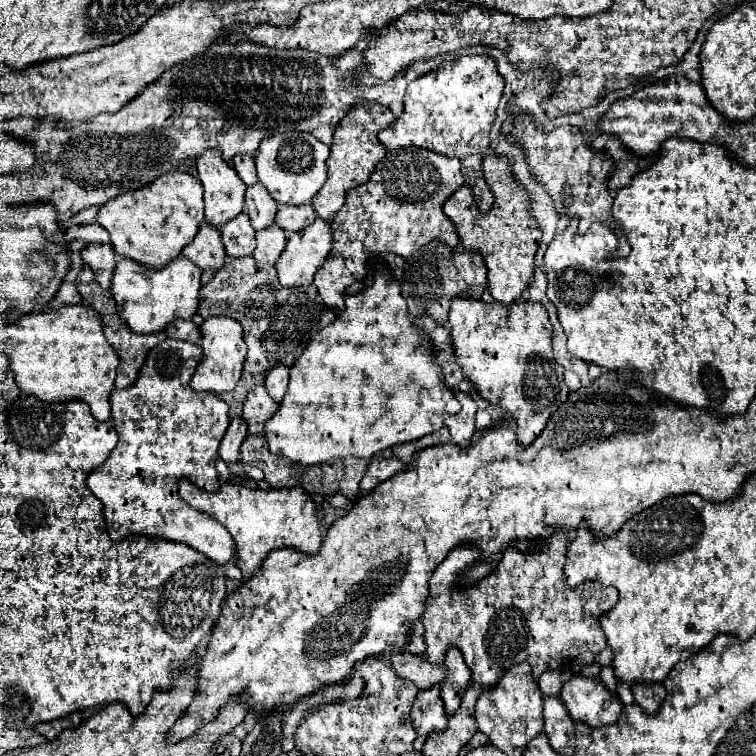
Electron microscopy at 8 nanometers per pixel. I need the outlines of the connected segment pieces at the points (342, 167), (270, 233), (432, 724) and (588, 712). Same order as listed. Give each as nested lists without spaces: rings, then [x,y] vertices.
[[[366,101],[366,105],[354,105],[354,109],[350,109],[350,115],[346,115],[338,123],[338,127],[334,131],[334,141],[330,145],[330,157],[326,161],[328,179],[312,201],[312,207],[316,209],[318,217],[330,221],[342,209],[346,191],[368,181],[368,177],[374,171],[374,167],[378,165],[378,161],[386,155],[386,147],[378,141],[376,135],[382,129],[386,129],[390,123],[394,123],[394,119],[396,117],[388,107]]]
[[[270,225],[262,231],[256,233],[256,249],[254,249],[254,259],[260,263],[276,263],[280,253],[284,251],[286,245],[286,233],[278,229],[278,225]]]
[[[434,685],[434,689],[418,691],[418,697],[410,711],[410,719],[412,719],[418,735],[424,735],[424,737],[430,731],[440,731],[446,727],[448,715],[444,711],[444,703],[442,703],[438,685]]]
[[[574,675],[564,683],[560,699],[566,703],[574,721],[584,721],[590,727],[614,723],[622,711],[622,701],[608,691],[600,677]]]

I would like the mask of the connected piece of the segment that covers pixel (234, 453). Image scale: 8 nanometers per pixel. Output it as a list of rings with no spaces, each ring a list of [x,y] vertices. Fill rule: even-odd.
[[[234,417],[230,421],[230,427],[226,429],[224,437],[222,437],[222,443],[220,443],[220,457],[226,461],[226,463],[234,463],[238,459],[238,451],[240,451],[240,445],[242,441],[246,439],[246,421],[244,417]]]

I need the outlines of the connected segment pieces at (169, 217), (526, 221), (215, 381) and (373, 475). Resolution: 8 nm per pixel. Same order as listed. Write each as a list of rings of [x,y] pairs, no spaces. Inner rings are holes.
[[[164,173],[150,185],[134,189],[134,193],[122,193],[110,203],[102,205],[96,221],[110,233],[114,251],[134,259],[146,267],[162,269],[194,239],[204,219],[204,201],[200,181],[186,173]]]
[[[488,155],[482,161],[482,169],[496,197],[492,211],[484,215],[478,209],[478,203],[474,201],[472,187],[462,185],[444,203],[444,213],[456,225],[464,249],[478,251],[484,255],[488,267],[488,289],[492,297],[500,303],[512,303],[518,301],[522,291],[530,285],[530,279],[534,275],[534,255],[542,239],[542,233],[535,218],[530,215],[528,191],[522,183],[516,181],[512,173],[512,163],[500,155]]]
[[[208,317],[202,327],[202,343],[200,347],[204,349],[204,359],[200,361],[190,385],[196,391],[212,391],[212,393],[224,393],[232,391],[240,379],[244,357],[246,357],[246,345],[242,339],[242,325],[234,321],[232,317]]]
[[[395,457],[389,459],[374,458],[369,463],[368,469],[361,481],[360,490],[362,494],[366,495],[370,493],[378,484],[406,468],[406,465]]]

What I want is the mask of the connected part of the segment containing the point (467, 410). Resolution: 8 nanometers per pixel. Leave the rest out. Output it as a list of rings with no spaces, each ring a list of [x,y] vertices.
[[[454,391],[456,399],[462,403],[462,411],[456,413],[456,415],[448,415],[444,417],[444,423],[448,425],[450,429],[450,435],[452,435],[452,443],[456,445],[470,445],[470,437],[474,433],[474,421],[476,421],[476,403],[474,399],[464,393],[464,391]]]

